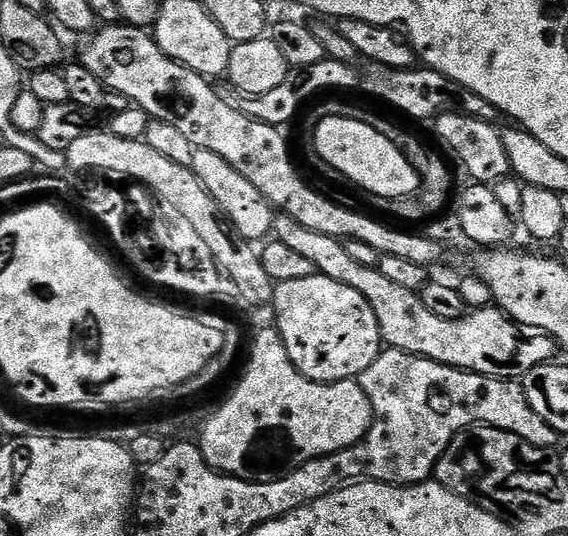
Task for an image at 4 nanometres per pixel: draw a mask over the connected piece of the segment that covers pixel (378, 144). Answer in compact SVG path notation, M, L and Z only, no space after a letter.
M323 116L315 130L315 150L336 170L351 182L356 182L363 190L376 194L379 198L407 200L415 189L420 189L419 173L409 164L407 157L393 145L374 124L344 118Z

